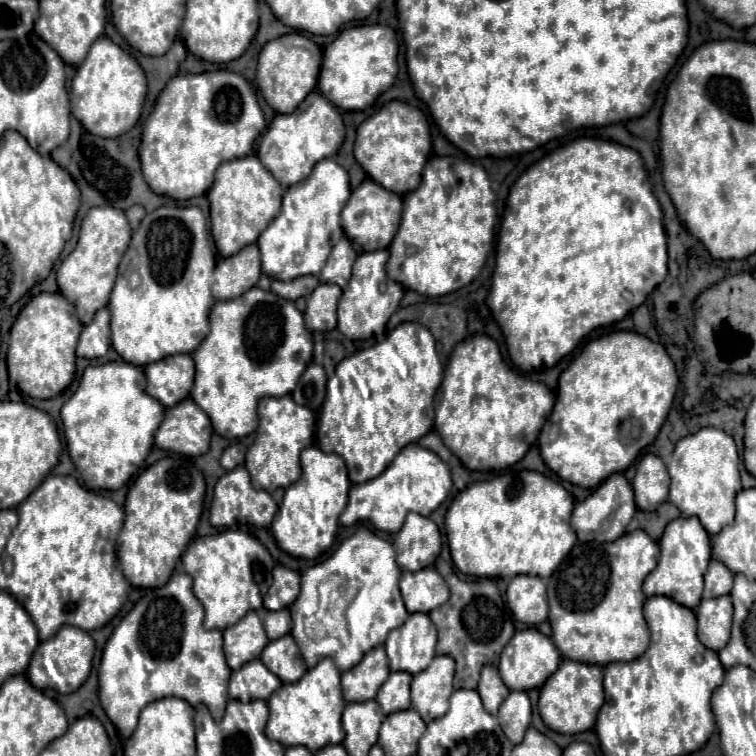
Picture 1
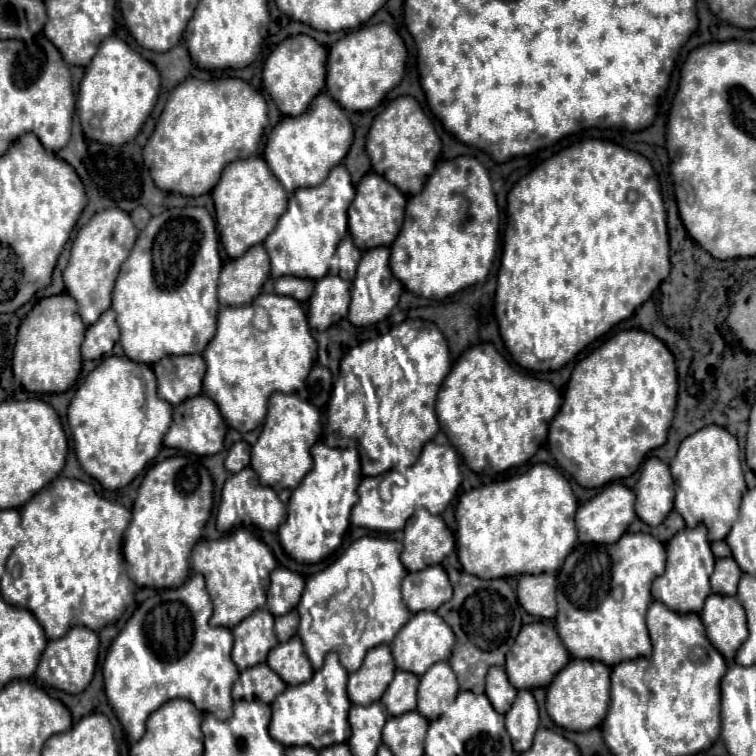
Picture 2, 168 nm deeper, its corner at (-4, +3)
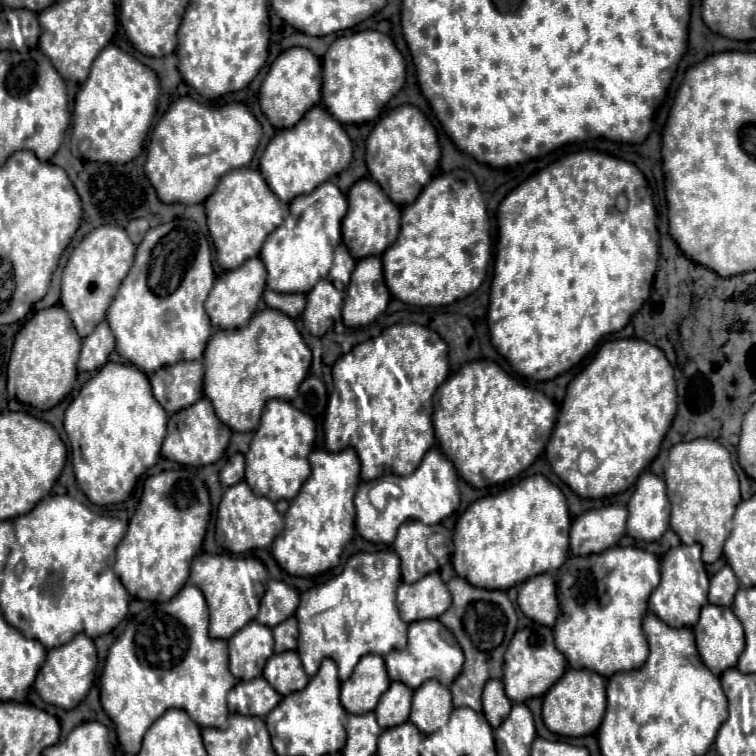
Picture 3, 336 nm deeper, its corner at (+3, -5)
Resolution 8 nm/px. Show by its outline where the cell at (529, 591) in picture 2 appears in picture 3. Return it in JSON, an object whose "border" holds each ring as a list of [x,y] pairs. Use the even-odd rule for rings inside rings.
{"border":[[[552,574],[534,576],[526,580],[518,590],[520,610],[538,624],[554,626],[558,618],[558,598],[556,598],[556,580]]]}

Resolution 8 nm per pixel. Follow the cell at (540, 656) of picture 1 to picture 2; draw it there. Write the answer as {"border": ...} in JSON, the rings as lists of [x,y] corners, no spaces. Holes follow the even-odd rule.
{"border":[[[533,622],[521,628],[513,648],[509,650],[505,672],[517,690],[531,690],[531,688],[547,688],[553,676],[569,662],[569,652],[561,644],[557,630],[551,624]]]}

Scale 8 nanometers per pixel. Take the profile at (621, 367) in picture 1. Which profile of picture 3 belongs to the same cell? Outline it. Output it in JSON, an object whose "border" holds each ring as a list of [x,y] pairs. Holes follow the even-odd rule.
{"border":[[[608,340],[596,358],[568,384],[560,418],[546,446],[546,458],[556,476],[566,482],[580,498],[600,500],[628,490],[638,476],[652,464],[660,444],[676,416],[674,370],[664,352],[644,340]]]}

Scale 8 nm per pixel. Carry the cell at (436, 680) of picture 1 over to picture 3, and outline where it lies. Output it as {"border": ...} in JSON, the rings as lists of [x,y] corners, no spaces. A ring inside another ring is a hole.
{"border":[[[428,680],[418,690],[414,690],[410,722],[422,734],[430,734],[430,732],[436,732],[444,724],[452,708],[454,706],[452,706],[450,688],[442,686],[436,680]]]}

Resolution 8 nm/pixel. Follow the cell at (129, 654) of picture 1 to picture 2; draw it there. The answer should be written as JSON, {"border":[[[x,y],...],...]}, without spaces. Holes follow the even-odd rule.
{"border":[[[193,574],[179,588],[169,588],[147,598],[111,642],[103,662],[105,694],[125,728],[129,742],[137,742],[145,732],[147,716],[155,712],[163,702],[173,698],[185,698],[193,702],[201,712],[211,712],[217,716],[217,720],[229,720],[229,716],[233,716],[231,688],[239,676],[239,670],[231,660],[233,634],[229,628],[209,626],[211,612],[213,604],[205,590],[205,578],[201,574]]]}

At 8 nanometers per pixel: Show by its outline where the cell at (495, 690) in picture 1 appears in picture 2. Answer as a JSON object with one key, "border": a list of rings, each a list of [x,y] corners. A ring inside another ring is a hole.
{"border":[[[493,666],[487,672],[485,694],[489,696],[489,702],[493,704],[493,708],[499,714],[505,714],[517,696],[517,688],[513,688],[513,684],[509,684],[509,678],[505,676],[505,670],[501,666]]]}

